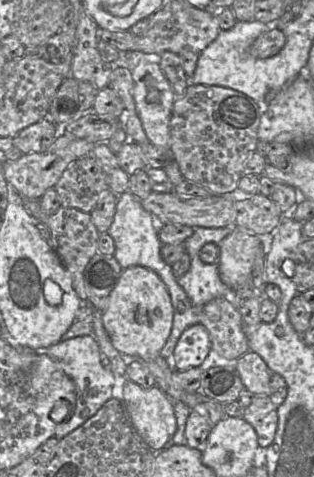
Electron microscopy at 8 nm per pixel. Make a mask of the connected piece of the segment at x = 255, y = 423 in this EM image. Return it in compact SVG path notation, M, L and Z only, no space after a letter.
M255 395L251 404L245 408L243 418L255 429L260 447L267 449L273 442L278 425L278 407L269 395Z

